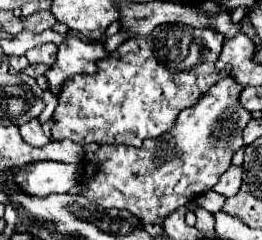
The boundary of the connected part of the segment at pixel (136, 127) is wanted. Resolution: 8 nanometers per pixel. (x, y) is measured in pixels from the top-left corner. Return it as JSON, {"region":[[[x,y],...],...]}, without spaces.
{"region":[[[159,25],[147,37],[133,37],[119,45],[119,49],[105,59],[97,61],[99,71],[95,75],[71,77],[65,83],[63,97],[53,113],[55,125],[51,129],[53,139],[71,139],[79,145],[99,143],[123,143],[131,147],[141,147],[149,137],[159,137],[171,129],[177,115],[195,105],[203,93],[207,93],[225,75],[215,69],[215,61],[221,53],[225,37],[211,29],[191,29],[187,25]]]}

